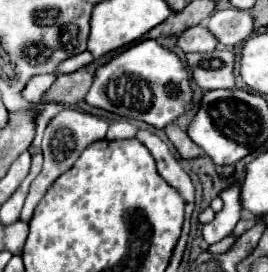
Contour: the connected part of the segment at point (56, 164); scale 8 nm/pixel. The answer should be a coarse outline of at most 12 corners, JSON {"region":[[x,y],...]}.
{"region":[[62,109],[42,139],[44,165],[22,207],[30,221],[46,189],[94,141],[102,117]]}

